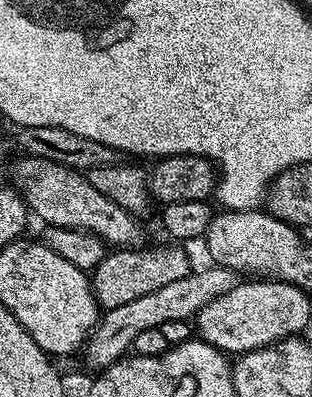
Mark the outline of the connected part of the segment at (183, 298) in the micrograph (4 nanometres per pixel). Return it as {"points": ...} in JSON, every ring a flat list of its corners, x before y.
{"points":[[209,264,206,270,201,270,198,274,197,271,191,272,187,276,183,276,183,280,174,280,172,284,166,284,164,288,158,288,156,292,147,292,147,296,138,296,136,300,131,300,127,304,119,304,119,308,104,311,98,317,97,324,88,338,85,339,83,355,85,354,86,364,94,366,94,371,97,372,104,370,106,366,115,365,118,360,130,353,135,336,139,336,139,332,147,332,147,328,159,328,163,324,167,324,167,320,192,319,207,304,211,304,211,300,223,296,223,292,231,292,231,288,237,285,238,281,238,271,229,270,226,266]]}

